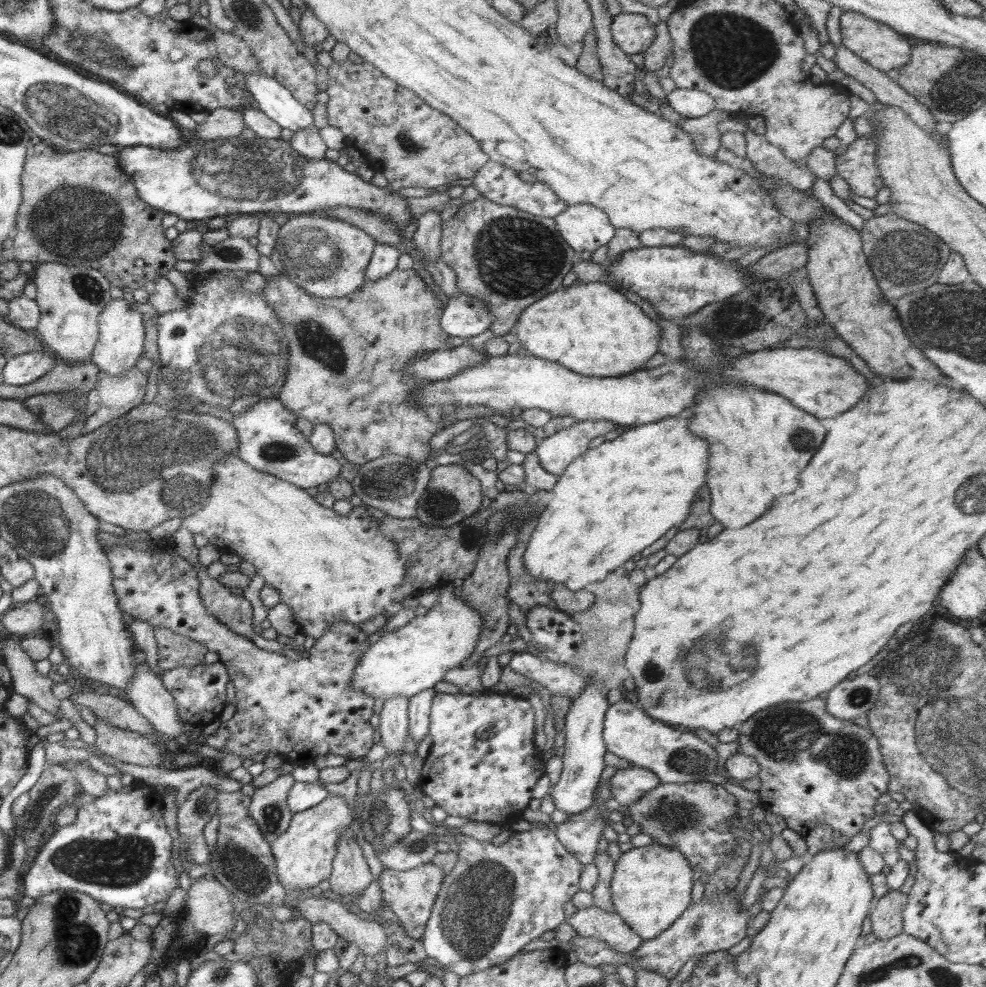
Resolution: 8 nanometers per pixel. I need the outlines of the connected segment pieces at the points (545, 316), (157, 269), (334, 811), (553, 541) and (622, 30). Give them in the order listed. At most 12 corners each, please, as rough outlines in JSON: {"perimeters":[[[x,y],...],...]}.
{"perimeters":[[[601,282],[527,306],[514,334],[536,358],[619,377],[663,330]],[[31,144],[18,261],[131,293],[174,269],[115,155]],[[329,795],[294,813],[271,843],[284,887],[329,880],[355,818]],[[684,413],[586,449],[524,550],[579,591],[706,486]],[[643,14],[613,17],[614,42],[629,56],[656,38]]]}

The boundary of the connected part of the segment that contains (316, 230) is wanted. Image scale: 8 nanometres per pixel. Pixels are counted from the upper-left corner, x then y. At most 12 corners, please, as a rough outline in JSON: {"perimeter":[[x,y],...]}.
{"perimeter":[[301,214],[269,258],[320,298],[364,285],[377,243],[340,220]]}

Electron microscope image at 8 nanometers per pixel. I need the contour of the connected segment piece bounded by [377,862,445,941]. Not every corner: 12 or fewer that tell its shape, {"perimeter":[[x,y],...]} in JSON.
{"perimeter":[[432,862],[384,869],[389,914],[422,940],[445,875]]}

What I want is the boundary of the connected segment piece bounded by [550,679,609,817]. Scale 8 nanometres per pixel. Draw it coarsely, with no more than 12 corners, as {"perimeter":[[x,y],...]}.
{"perimeter":[[592,679],[565,719],[550,789],[568,817],[592,806],[605,767],[609,704]]}

